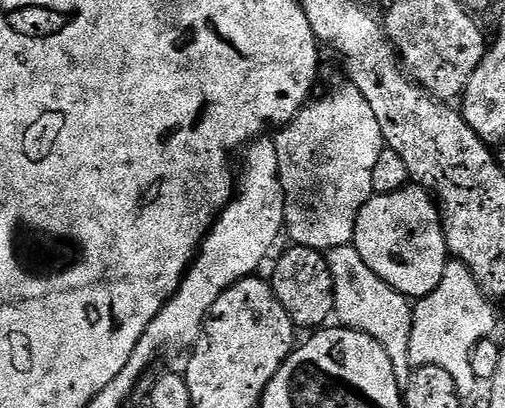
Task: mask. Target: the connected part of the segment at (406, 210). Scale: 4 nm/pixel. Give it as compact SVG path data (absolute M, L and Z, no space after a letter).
M415 183L393 193L375 194L365 203L356 220L354 246L379 279L409 299L434 292L450 260L444 222L433 194Z

